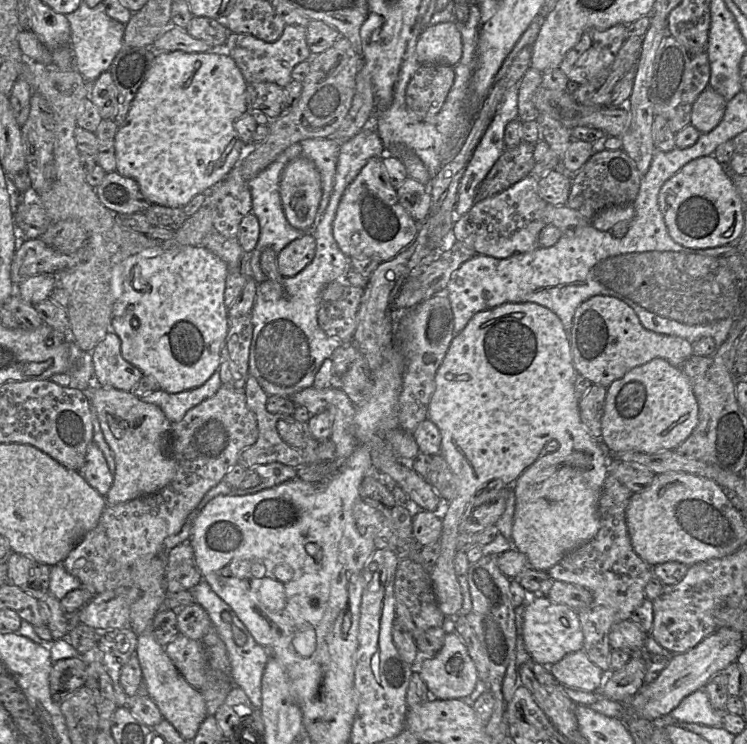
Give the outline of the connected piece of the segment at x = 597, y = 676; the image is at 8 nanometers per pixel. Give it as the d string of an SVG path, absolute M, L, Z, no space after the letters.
M584 650L565 655L549 671L565 687L593 693L601 689L607 676L589 660Z

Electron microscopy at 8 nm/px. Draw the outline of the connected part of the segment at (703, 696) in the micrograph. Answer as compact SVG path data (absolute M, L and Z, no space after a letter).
M699 689L685 697L670 713L680 722L722 727L725 710L712 707L705 689Z

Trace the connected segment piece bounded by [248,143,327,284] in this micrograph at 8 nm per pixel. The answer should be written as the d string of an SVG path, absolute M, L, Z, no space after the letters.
M300 143L293 144L286 148L282 153L278 155L278 157L268 165L264 170L262 170L256 177L249 181L249 187L252 195L252 213L258 218L260 225L260 235L255 249L248 253L248 261L251 270L251 277L255 279L255 281L259 284L266 280L266 276L264 275L261 265L260 265L260 256L261 252L269 247L273 249L277 254L288 245L293 240L296 240L306 233L314 234L314 230L321 222L325 210L327 207L318 213L314 219L314 222L311 228L308 231L301 231L294 228L287 220L279 191L280 184L280 176L285 168L285 166L293 159L302 156L303 146Z

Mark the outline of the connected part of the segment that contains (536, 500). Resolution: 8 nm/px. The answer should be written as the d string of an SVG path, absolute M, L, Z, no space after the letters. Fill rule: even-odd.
M506 303L492 309L476 313L466 327L455 334L446 355L435 376L435 391L428 407L427 419L439 429L442 441L441 452L452 472L458 479L458 494L450 502L444 503L441 509L442 535L440 537L441 551L436 565L430 570L433 590L441 612L447 618L455 618L460 614L463 597L461 586L454 568L454 557L457 553L456 544L459 525L462 516L471 501L481 493L488 483L502 483L504 486L513 486L515 496L515 510L512 525L512 547L525 554L529 567L548 571L557 564L567 553L592 540L600 528L599 499L606 476L608 475L608 458L600 439L593 438L580 418L579 401L575 394L575 378L571 353L571 335L564 330L559 317L548 308L536 303ZM551 440L559 442L558 450L546 454L547 444Z

